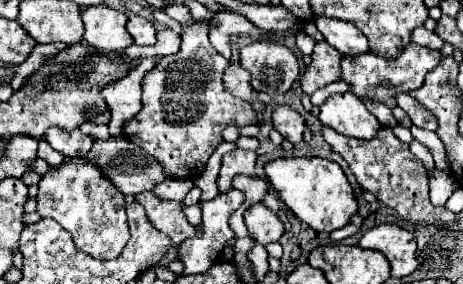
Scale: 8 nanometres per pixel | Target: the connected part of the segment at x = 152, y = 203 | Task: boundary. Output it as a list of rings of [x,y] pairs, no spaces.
[[[153,193],[135,195],[135,201],[143,205],[151,225],[155,229],[167,233],[173,243],[183,243],[183,239],[189,239],[191,235],[195,235],[195,227],[189,225],[189,221],[185,219],[183,203],[165,201]]]

